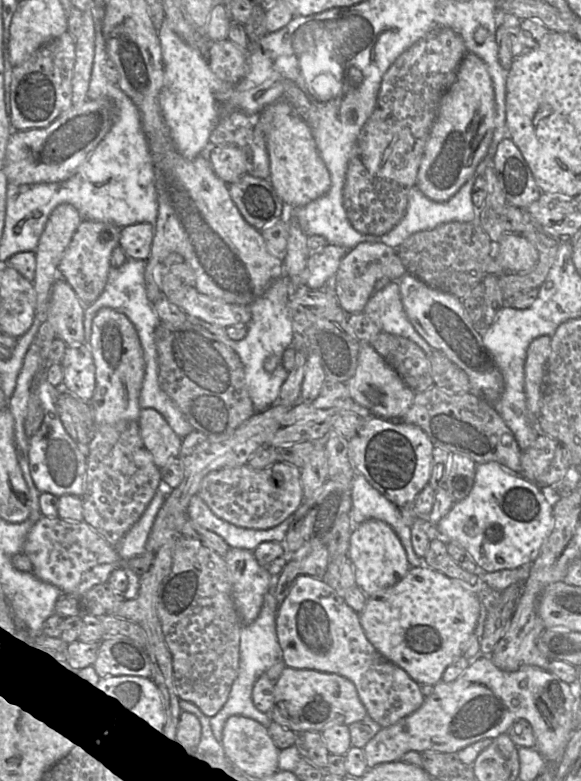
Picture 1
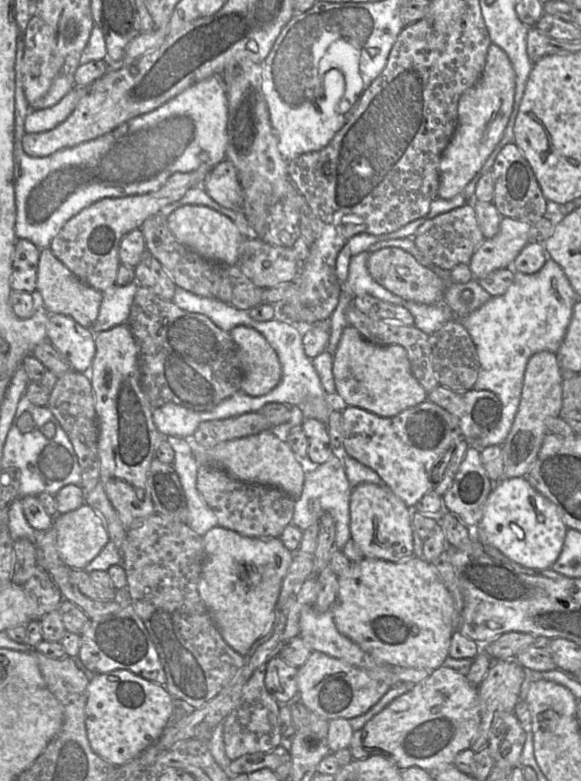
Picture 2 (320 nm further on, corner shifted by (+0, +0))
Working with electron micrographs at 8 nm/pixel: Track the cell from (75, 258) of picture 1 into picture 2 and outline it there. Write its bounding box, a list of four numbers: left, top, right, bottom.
[49,172,209,292]

